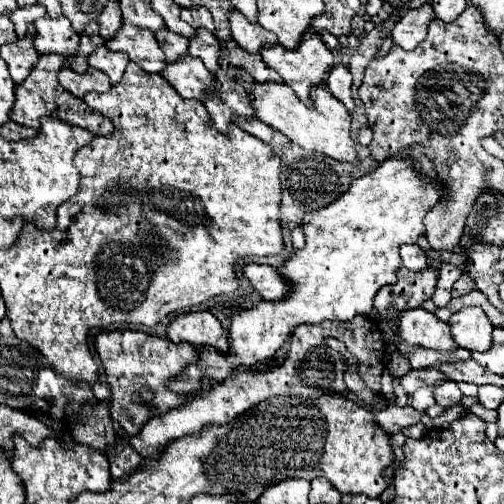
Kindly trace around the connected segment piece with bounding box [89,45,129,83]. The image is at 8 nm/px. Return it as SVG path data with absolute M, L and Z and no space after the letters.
M105 45L97 47L91 55L89 55L89 65L95 69L101 69L109 75L111 83L117 83L123 77L123 71L129 63L129 57L125 57L125 53L117 53L117 51L109 51Z

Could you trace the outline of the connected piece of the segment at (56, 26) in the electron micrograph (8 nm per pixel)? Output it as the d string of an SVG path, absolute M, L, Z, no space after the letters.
M67 17L35 19L37 37L33 41L39 53L57 53L69 57L79 49L79 35L73 31Z

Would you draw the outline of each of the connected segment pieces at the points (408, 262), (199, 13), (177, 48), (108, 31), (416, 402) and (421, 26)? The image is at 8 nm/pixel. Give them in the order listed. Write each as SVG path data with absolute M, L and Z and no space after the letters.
M401 245L401 261L409 271L421 271L427 267L427 257L419 245Z
M191 7L191 21L193 21L193 27L207 27L211 33L215 31L215 25L213 25L213 19L211 19L211 13L205 9L205 7Z
M163 27L155 33L155 37L157 37L157 41L159 41L159 45L167 57L167 63L173 63L173 61L177 61L177 57L187 53L189 39L185 39L183 35L171 33L167 27Z
M109 1L99 15L99 35L103 39L113 37L113 33L117 33L117 29L121 27L121 21L123 21L123 17L121 17L119 5L115 1Z
M419 389L417 393L411 395L411 407L415 411L425 411L429 405L435 403L431 395L433 395L433 389Z
M423 5L419 9L413 9L409 13L405 13L397 23L395 27L391 29L391 39L395 45L399 45L401 49L415 49L423 39L425 39L425 33L427 33L427 27L429 23L435 19L435 13L431 9L431 5Z

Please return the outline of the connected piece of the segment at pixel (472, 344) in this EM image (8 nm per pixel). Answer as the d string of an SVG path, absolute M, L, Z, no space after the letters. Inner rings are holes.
M465 307L451 315L451 337L461 349L483 353L491 349L491 333L493 325L485 317L483 309L477 307Z

